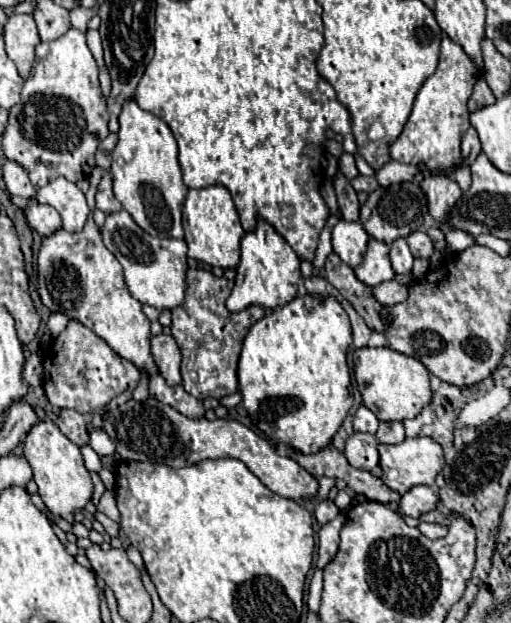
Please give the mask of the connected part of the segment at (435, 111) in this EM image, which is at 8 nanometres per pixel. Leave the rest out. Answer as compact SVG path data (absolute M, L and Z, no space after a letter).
M449 37L441 41L441 57L437 71L423 83L415 97L415 105L403 133L391 145L391 157L401 163L425 163L429 169L445 169L459 163L461 137L469 129L467 99L479 77L479 67L463 51L463 47Z

